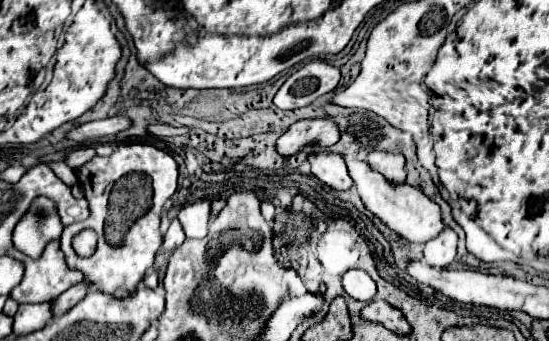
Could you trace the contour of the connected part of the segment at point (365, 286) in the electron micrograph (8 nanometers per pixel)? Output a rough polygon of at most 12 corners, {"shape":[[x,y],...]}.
{"shape":[[349,270],[343,288],[351,298],[371,302],[377,290],[365,270]]}

